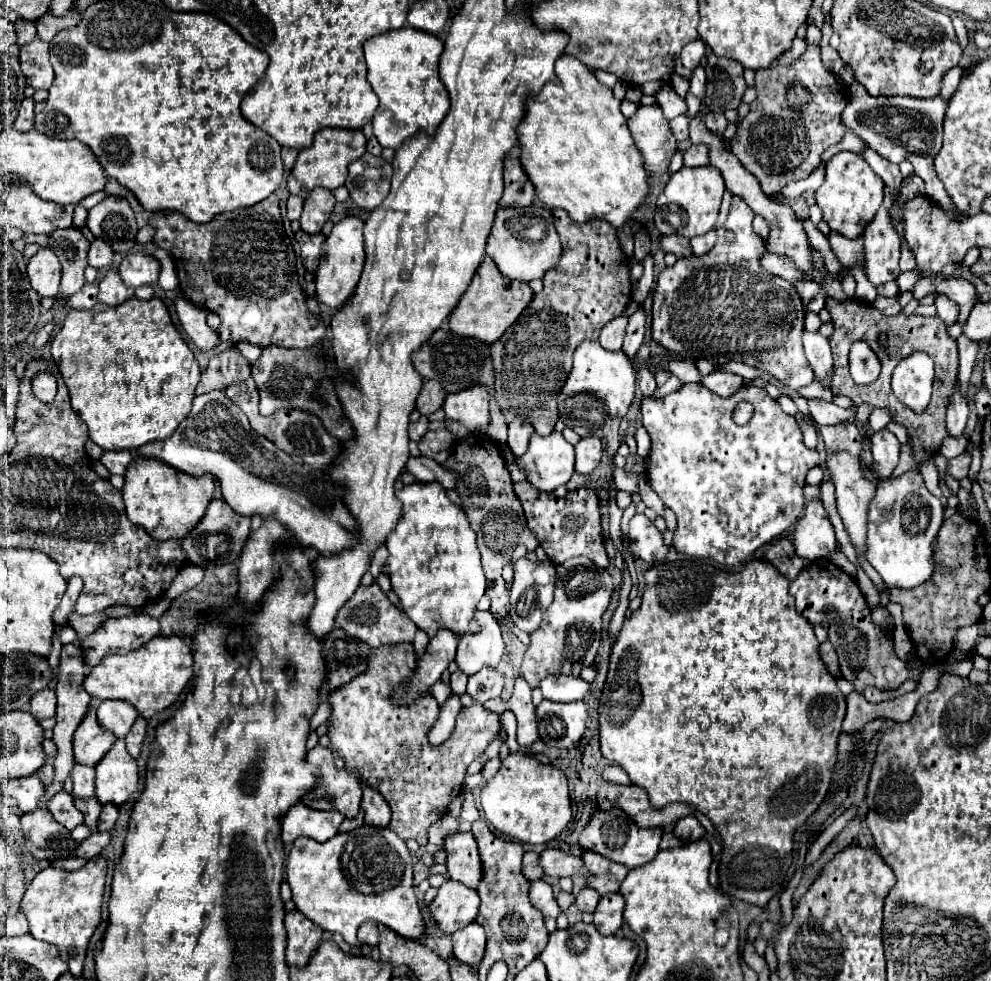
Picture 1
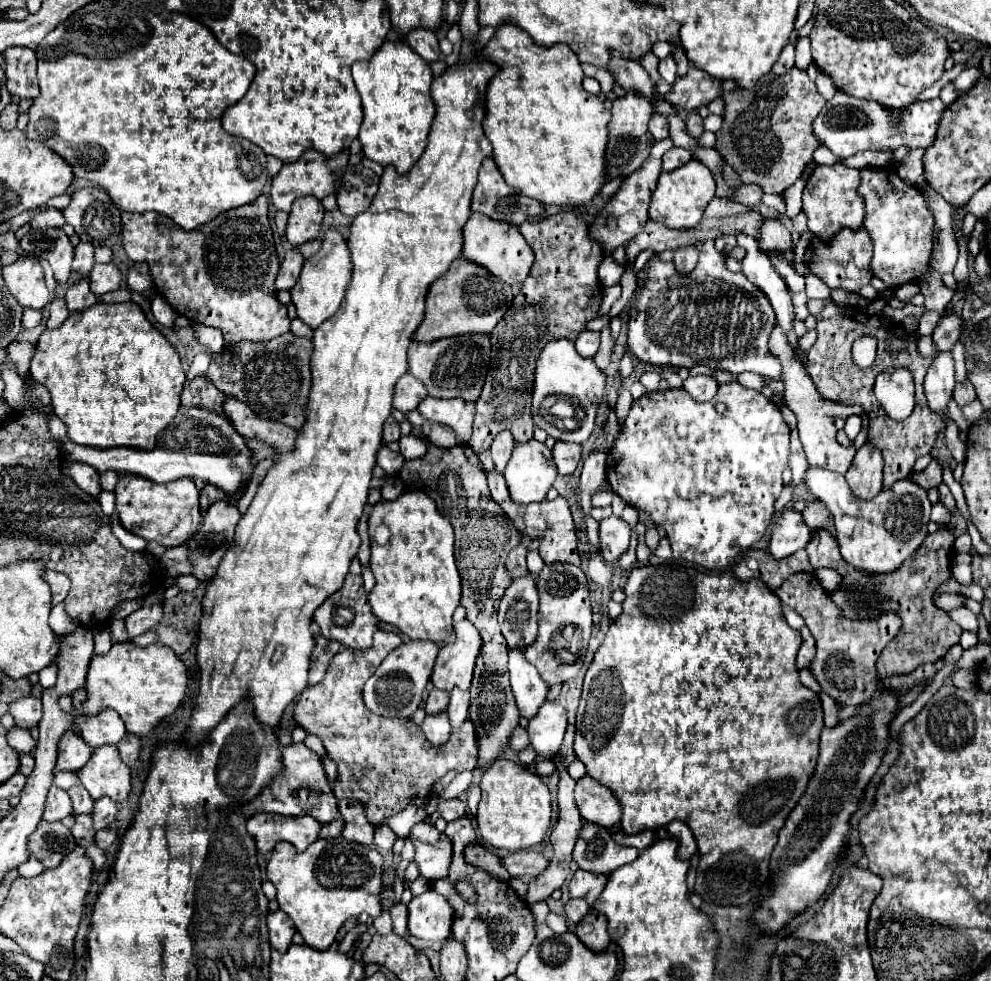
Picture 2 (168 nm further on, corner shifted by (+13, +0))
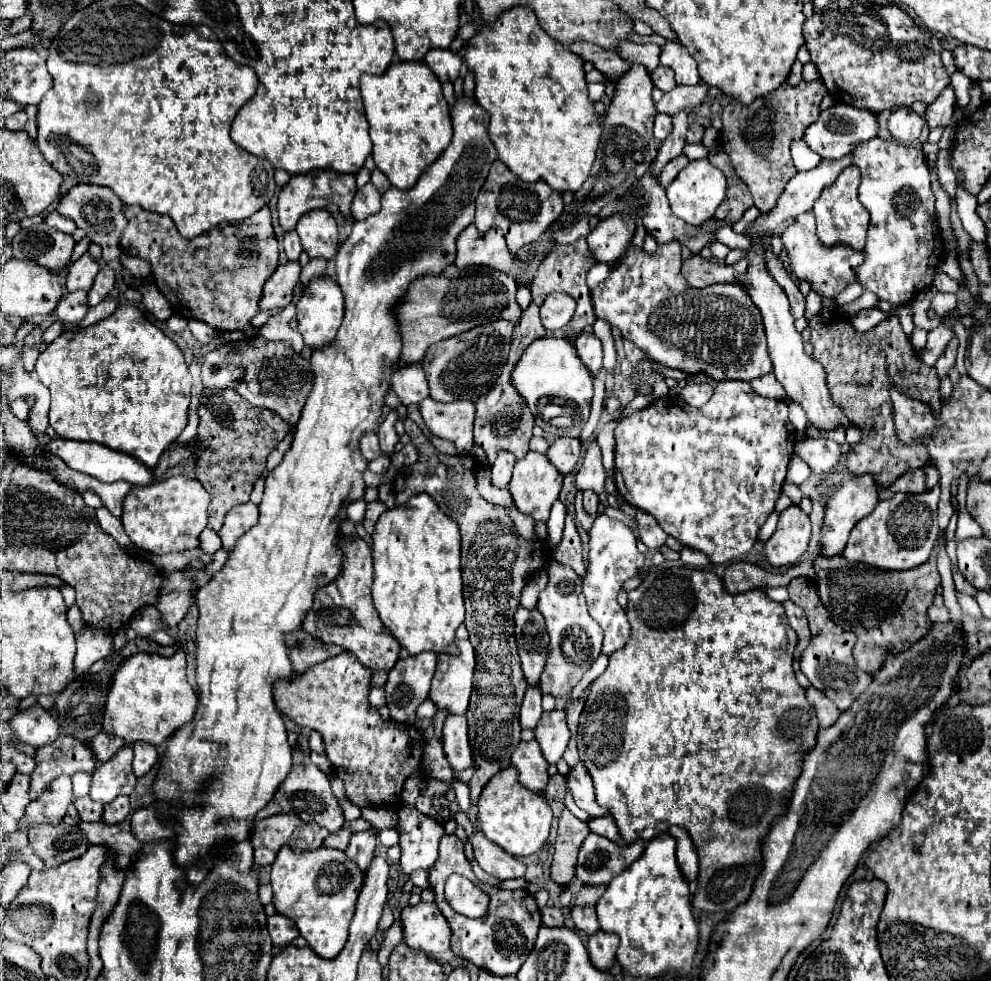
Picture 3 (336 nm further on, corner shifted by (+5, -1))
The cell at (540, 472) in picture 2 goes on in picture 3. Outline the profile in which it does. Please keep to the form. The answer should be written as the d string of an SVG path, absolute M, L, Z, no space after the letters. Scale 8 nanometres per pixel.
M529 451L515 463L509 491L521 513L531 515L535 521L547 521L549 509L561 493L561 485L563 475L547 463L547 457Z

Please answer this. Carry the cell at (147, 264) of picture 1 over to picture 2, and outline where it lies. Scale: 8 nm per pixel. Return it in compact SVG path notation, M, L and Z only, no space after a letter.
M115 262L95 264L89 278L91 278L91 290L95 290L95 294L107 294L107 292L115 292L119 288L121 270L117 268Z

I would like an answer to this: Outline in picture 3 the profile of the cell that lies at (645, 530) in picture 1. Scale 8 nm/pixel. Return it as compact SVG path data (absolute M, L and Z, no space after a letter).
M597 515L591 531L589 531L589 559L587 559L587 573L583 577L583 595L587 599L589 615L601 625L605 639L603 639L603 655L611 655L613 651L625 647L631 635L631 627L627 623L623 607L617 603L617 593L629 577L635 577L645 563L645 555L637 551L633 531L617 519L607 515Z

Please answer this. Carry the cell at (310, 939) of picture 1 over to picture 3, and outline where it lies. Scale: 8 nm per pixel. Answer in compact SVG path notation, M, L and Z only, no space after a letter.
M271 915L267 919L267 931L275 945L287 945L295 937L299 937L295 923L291 923L291 919L285 919L283 915Z

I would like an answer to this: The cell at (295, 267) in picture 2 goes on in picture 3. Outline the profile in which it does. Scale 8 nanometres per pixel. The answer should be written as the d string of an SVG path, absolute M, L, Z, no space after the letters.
M297 261L279 265L277 271L263 285L263 293L259 299L259 311L287 307L293 299L293 291L297 287L297 283L299 283L299 273L301 273L301 265Z

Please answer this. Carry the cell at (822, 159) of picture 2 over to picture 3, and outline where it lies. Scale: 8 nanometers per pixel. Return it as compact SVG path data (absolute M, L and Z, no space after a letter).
M797 139L797 141L791 141L791 157L793 157L793 163L797 167L797 171L809 171L813 169L821 159L803 143L803 139Z

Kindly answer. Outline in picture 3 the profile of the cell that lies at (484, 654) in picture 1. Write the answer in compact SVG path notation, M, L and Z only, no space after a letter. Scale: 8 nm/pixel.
M455 641L459 655L441 653L437 659L437 671L433 675L433 685L429 699L435 703L437 711L447 711L453 715L463 715L469 705L475 655L469 641Z

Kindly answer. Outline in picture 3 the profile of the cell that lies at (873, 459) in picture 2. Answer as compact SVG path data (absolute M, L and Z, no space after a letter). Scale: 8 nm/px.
M859 475L847 483L843 483L825 503L825 517L823 517L823 525L821 525L821 537L819 537L821 555L825 555L825 557L841 555L845 549L847 537L849 537L851 529L855 527L855 523L859 519L863 519L865 515L869 515L877 503L879 503L877 483L875 483L875 479L871 479L871 475Z

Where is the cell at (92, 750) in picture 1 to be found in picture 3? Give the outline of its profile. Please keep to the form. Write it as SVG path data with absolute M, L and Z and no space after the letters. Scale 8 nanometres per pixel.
M59 735L53 743L37 749L35 763L31 773L31 799L35 799L55 775L73 775L77 771L91 773L95 769L95 755L91 755L91 749L79 739Z

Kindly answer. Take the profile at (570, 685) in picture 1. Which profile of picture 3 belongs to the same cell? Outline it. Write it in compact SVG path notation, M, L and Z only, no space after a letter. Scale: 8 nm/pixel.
M529 687L521 705L521 713L519 713L519 723L521 729L533 729L535 723L539 723L541 719L541 691L535 691L535 687Z

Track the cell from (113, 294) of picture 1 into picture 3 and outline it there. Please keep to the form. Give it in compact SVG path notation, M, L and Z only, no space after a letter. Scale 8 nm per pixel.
M73 291L63 295L55 307L55 315L59 317L59 321L79 323L79 319L83 319L89 309L85 303L85 295L85 291Z

